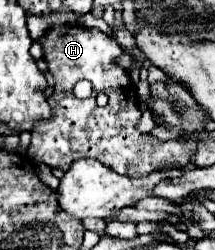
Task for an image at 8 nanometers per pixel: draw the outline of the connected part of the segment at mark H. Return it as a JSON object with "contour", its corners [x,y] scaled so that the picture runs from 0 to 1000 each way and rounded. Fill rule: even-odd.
{"contour":[[[251,100],[205,132],[205,148],[177,156],[177,172],[195,180],[205,244],[251,308],[251,372],[223,388],[242,476],[195,476],[149,516],[149,572],[130,588],[130,628],[149,644],[307,684],[353,636],[437,628],[502,652],[558,700],[688,700],[744,668],[847,668],[884,652],[884,628],[912,612],[902,548],[837,564],[735,564],[707,540],[660,540],[623,516],[660,452],[642,436],[595,284],[530,252],[577,212],[540,156],[465,116]],[[372,316],[409,316],[428,332],[428,388],[353,396],[335,380],[335,348]],[[456,364],[502,380],[512,404],[493,428],[447,420]]]}

